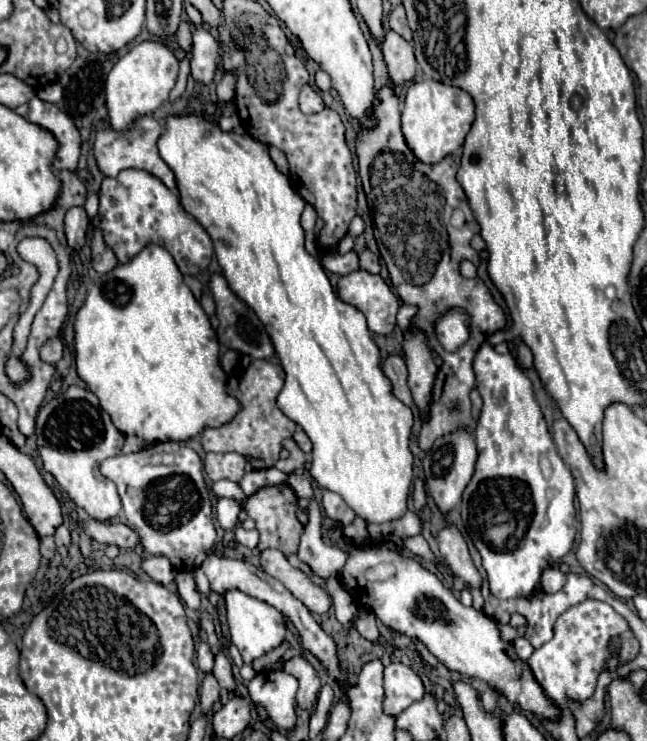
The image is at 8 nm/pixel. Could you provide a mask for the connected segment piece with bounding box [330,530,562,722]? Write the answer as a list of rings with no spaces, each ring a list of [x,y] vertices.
[[[338,530],[330,532],[330,538],[336,540],[342,550],[350,552],[342,570],[344,588],[360,606],[374,610],[390,630],[422,640],[444,666],[462,676],[484,680],[508,702],[520,704],[522,710],[528,710],[542,720],[560,720],[560,706],[546,696],[528,664],[518,658],[512,642],[506,642],[500,636],[500,628],[494,620],[474,608],[462,606],[454,594],[416,560],[404,558],[396,550],[356,550]]]

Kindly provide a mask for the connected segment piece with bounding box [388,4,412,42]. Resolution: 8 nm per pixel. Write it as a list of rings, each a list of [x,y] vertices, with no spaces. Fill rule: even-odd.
[[[402,4],[392,8],[392,12],[388,16],[388,24],[390,24],[390,30],[398,32],[404,40],[408,40],[408,42],[412,40],[412,30],[410,30],[410,26],[406,22],[406,14],[404,14],[404,6]]]

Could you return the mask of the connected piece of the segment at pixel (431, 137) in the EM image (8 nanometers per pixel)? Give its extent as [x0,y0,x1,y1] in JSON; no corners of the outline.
[402,80,474,164]

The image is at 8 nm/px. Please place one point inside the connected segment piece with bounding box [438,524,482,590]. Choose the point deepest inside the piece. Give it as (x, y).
(453, 547)

